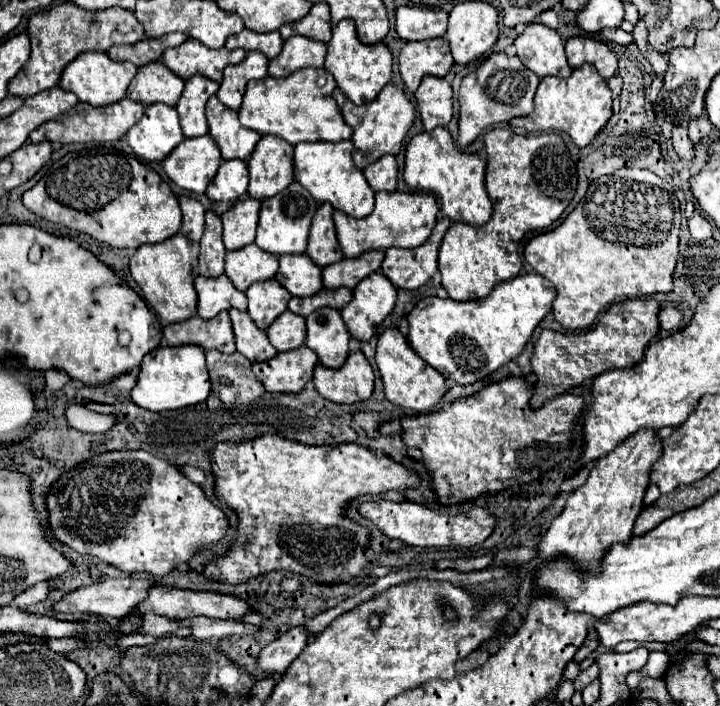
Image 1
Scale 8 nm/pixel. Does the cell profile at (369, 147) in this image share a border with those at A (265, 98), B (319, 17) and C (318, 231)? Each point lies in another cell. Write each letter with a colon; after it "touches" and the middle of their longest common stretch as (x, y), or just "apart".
A: touches (341, 113)
B: apart
C: apart

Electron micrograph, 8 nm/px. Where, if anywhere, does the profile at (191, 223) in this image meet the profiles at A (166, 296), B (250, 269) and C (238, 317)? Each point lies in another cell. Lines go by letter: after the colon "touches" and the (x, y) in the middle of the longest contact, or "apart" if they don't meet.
A: touches (188, 237)
B: apart
C: apart

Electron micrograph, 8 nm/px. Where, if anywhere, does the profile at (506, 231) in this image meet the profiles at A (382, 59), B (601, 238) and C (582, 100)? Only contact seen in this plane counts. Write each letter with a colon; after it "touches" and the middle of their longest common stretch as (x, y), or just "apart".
A: apart
B: touches (522, 255)
C: touches (546, 132)

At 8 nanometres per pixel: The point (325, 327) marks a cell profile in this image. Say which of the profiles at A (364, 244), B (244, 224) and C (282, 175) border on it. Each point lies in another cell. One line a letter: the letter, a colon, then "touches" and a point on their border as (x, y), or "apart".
A: apart
B: apart
C: apart

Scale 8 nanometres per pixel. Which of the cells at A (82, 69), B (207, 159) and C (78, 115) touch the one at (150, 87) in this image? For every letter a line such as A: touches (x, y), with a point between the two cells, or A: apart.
A: touches (130, 81)
B: apart
C: touches (135, 100)

